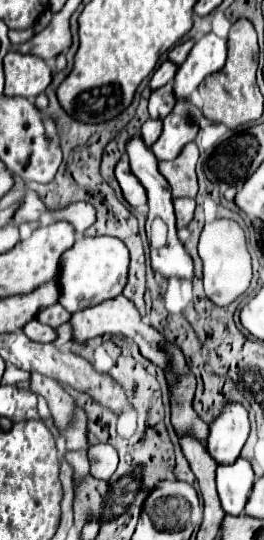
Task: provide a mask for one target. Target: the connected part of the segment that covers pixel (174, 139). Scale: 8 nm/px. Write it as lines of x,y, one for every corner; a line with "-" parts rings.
177,102
171,114
163,120
163,134
151,146
157,160
173,160
183,146
197,136
197,120
201,110
193,102

